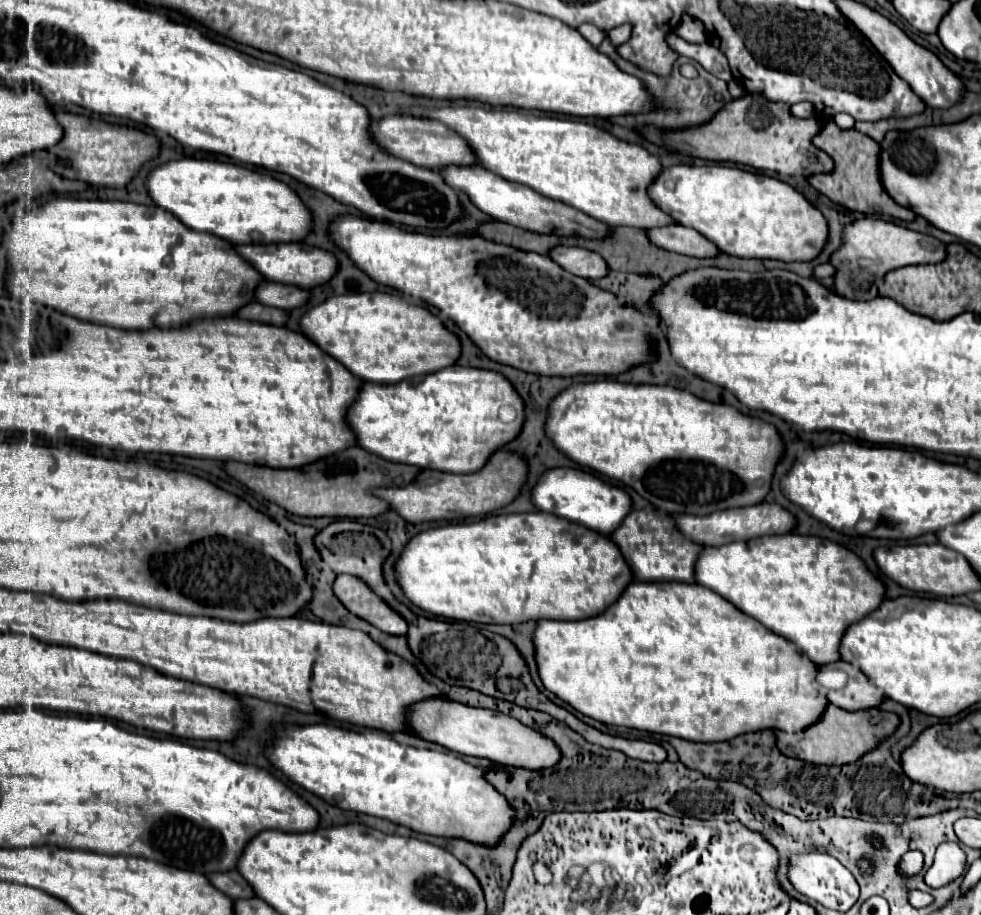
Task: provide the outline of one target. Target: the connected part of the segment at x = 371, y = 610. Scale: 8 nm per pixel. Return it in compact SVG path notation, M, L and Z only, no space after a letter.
M338 575L334 585L334 595L338 601L356 617L368 621L372 627L390 633L390 635L404 635L406 621L398 613L394 613L376 593L370 593L362 581L350 575Z

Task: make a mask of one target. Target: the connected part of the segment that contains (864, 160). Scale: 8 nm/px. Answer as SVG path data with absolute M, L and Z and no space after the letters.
M830 119L830 121L826 121L826 125L818 133L818 137L814 139L814 145L818 149L826 151L834 159L834 165L836 165L836 169L830 175L814 175L814 177L808 179L814 189L818 189L828 199L832 199L834 203L838 203L838 205L842 205L850 211L874 215L880 207L882 215L890 215L890 217L902 219L902 221L914 221L916 219L916 213L912 209L898 205L886 193L886 189L882 185L882 179L880 179L880 151L882 149L874 139L870 139L868 135L858 133L856 129L842 131Z

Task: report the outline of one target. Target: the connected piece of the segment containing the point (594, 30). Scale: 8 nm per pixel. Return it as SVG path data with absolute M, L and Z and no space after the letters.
M582 23L580 27L578 27L578 31L586 37L586 41L590 41L594 47L598 47L600 43L602 43L602 39L604 39L604 31L600 31L596 25L592 25L592 23Z

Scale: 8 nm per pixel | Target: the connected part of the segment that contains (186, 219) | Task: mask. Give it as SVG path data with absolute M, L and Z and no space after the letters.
M178 159L154 167L144 181L154 205L170 211L186 227L222 237L234 245L302 241L312 225L310 211L282 181L234 163Z

